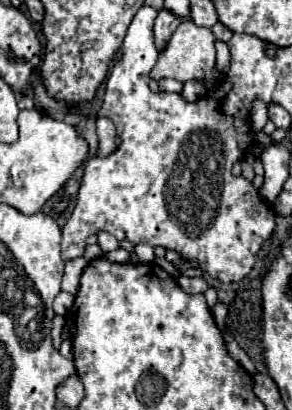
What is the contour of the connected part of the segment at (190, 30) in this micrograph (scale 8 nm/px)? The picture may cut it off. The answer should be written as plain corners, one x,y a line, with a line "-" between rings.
185,20
177,26
177,30
173,32
167,48
159,54
157,64
151,70
151,78
153,80
161,80
161,78
173,78
179,82
203,82
209,90
215,88
215,84
219,84
219,80
223,80
223,74
217,70
215,66
215,36
211,34
209,28
197,26
191,20

